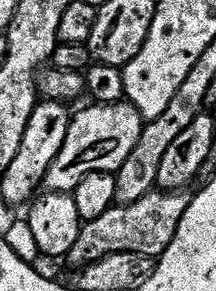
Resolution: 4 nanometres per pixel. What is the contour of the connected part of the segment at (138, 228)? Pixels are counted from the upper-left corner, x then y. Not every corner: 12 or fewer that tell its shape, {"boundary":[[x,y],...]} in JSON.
{"boundary":[[154,191],[82,224],[68,260],[167,251],[190,194]]}

